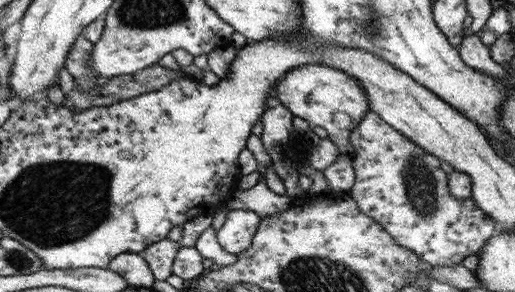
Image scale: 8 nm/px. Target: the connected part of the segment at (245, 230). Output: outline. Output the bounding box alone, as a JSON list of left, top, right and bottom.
[216,208,261,254]

